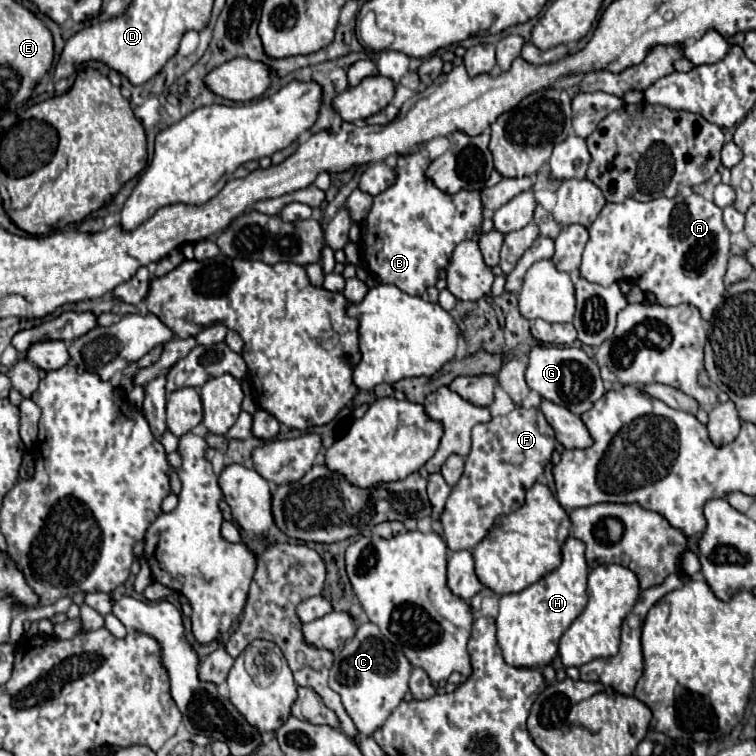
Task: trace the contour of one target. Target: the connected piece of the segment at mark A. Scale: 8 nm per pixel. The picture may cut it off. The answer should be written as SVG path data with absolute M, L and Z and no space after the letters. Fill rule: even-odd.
M689 194L687 198L657 198L649 202L637 202L633 198L621 204L607 202L597 220L589 228L591 238L583 252L583 264L579 268L581 276L601 286L609 286L617 280L629 278L635 284L639 284L643 292L653 292L657 296L657 304L693 304L701 310L701 316L709 320L713 310L723 300L723 276L729 258L729 230L725 228L721 212L723 210L719 206L715 206L699 194Z

